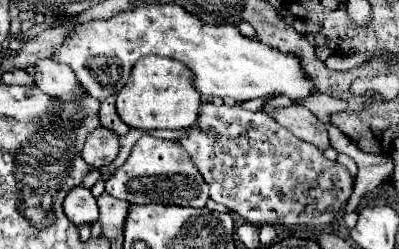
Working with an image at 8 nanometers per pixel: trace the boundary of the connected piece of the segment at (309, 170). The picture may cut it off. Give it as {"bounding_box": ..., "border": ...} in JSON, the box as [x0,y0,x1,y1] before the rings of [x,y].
{"bounding_box":[177,102,353,226],"border":[[[205,102],[201,106],[201,112],[203,114],[201,114],[199,128],[191,130],[187,136],[179,138],[177,142],[181,142],[183,148],[191,154],[191,158],[197,164],[199,172],[203,174],[205,182],[209,184],[209,188],[211,188],[211,200],[227,206],[233,214],[239,214],[245,222],[251,222],[251,224],[257,224],[257,226],[261,226],[261,224],[313,224],[313,226],[317,226],[317,224],[329,224],[335,218],[335,214],[341,210],[341,206],[349,200],[349,196],[353,192],[353,178],[349,176],[347,168],[343,168],[337,162],[327,160],[321,150],[317,150],[313,144],[303,142],[297,136],[293,136],[287,128],[283,128],[281,124],[277,124],[269,114],[265,114],[265,112],[247,112],[241,106],[237,106],[237,104],[235,106],[225,106],[225,104],[217,106],[217,104],[211,104],[211,102]]]}

